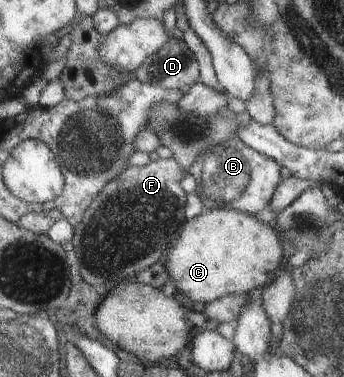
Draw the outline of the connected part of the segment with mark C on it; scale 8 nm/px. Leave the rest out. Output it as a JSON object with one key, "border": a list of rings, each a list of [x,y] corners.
{"border":[[[208,207],[208,211],[184,223],[176,245],[168,253],[166,271],[176,281],[178,291],[186,293],[188,299],[192,301],[204,303],[201,312],[206,315],[207,319],[226,323],[236,320],[240,311],[244,309],[246,292],[256,287],[264,287],[277,275],[278,269],[283,267],[287,251],[285,247],[280,247],[281,242],[274,228],[260,223],[254,216],[230,208],[212,209]]]}

